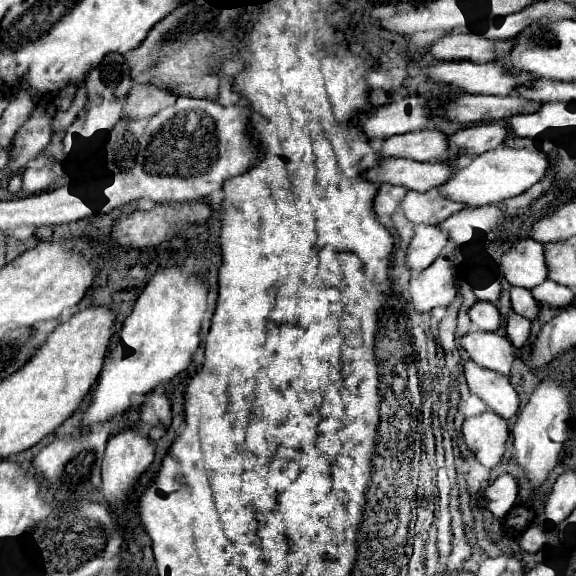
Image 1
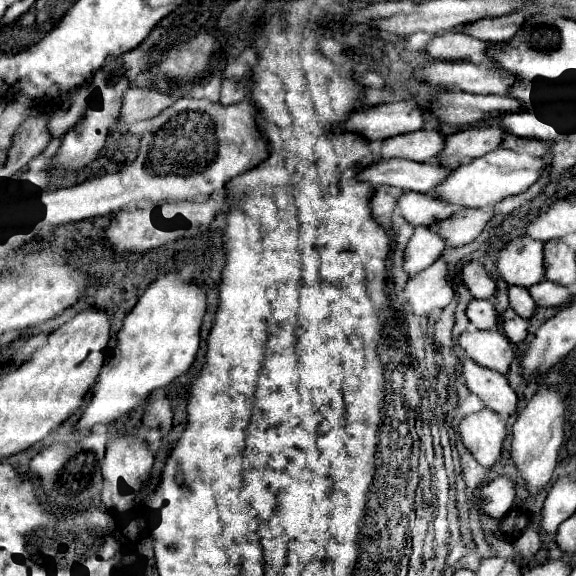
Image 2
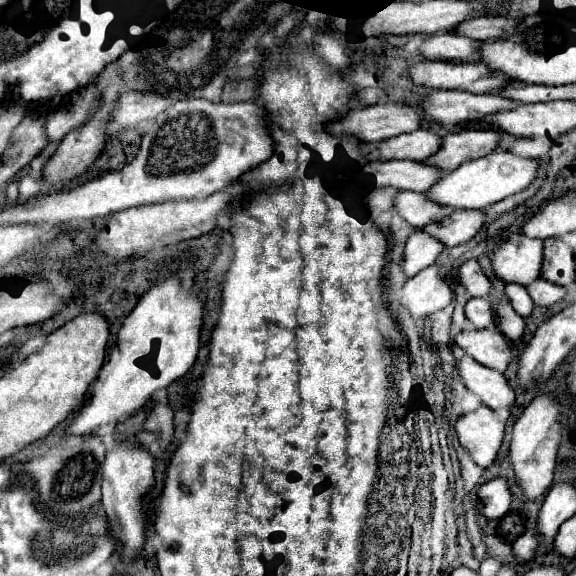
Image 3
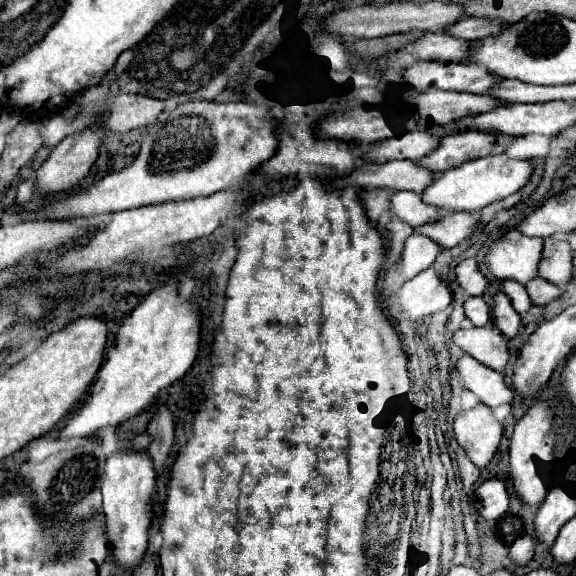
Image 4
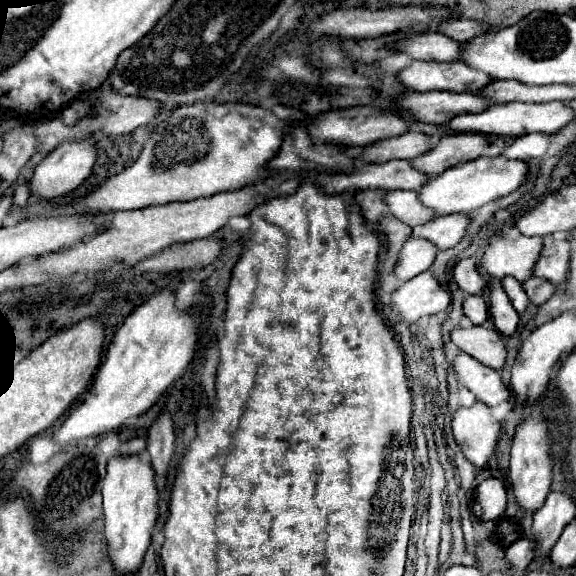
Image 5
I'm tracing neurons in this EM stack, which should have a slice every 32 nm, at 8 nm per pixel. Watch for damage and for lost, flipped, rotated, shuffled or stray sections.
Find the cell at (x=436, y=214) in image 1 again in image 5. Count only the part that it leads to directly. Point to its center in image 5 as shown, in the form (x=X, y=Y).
(x=404, y=206)

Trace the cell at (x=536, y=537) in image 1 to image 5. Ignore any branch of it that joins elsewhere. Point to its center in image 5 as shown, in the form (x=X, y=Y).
(x=520, y=556)

